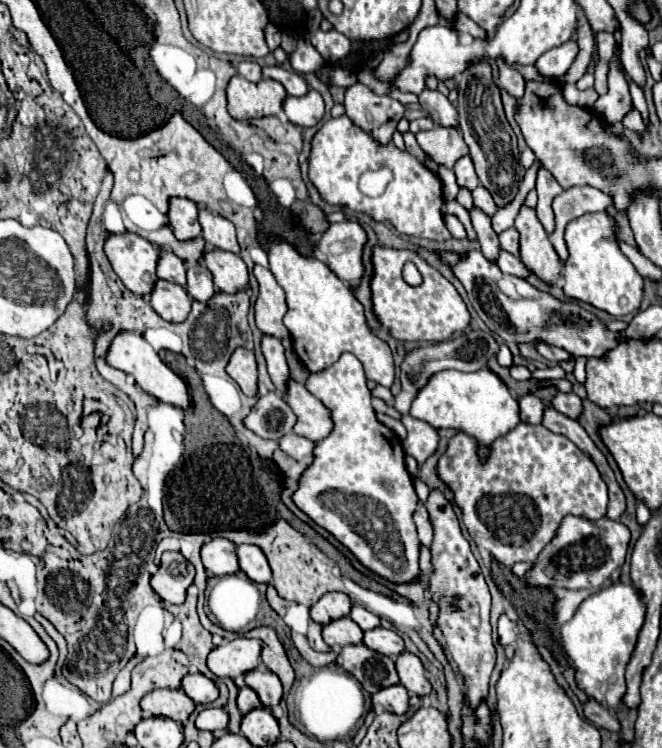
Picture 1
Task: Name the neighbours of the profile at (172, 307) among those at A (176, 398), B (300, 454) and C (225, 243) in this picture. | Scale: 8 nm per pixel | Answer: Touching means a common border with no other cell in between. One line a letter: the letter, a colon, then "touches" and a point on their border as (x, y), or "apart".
A: apart
B: apart
C: apart

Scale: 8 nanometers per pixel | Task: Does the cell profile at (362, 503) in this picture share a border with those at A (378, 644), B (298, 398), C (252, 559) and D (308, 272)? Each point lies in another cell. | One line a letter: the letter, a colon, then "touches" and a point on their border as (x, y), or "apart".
A: apart
B: touches (327, 408)
C: apart
D: touches (339, 358)

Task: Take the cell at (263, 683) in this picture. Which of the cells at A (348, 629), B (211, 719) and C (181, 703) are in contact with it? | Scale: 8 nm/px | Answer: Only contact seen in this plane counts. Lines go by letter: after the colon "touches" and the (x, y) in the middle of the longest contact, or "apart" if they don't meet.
A: apart
B: apart
C: apart

